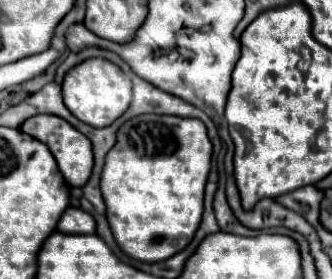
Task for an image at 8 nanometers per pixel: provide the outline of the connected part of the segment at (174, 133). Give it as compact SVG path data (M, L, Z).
M140 115L122 125L118 141L106 155L100 189L106 201L106 217L116 243L134 259L156 263L170 259L192 241L204 213L204 185L210 173L212 143L200 119L178 119L170 115Z

